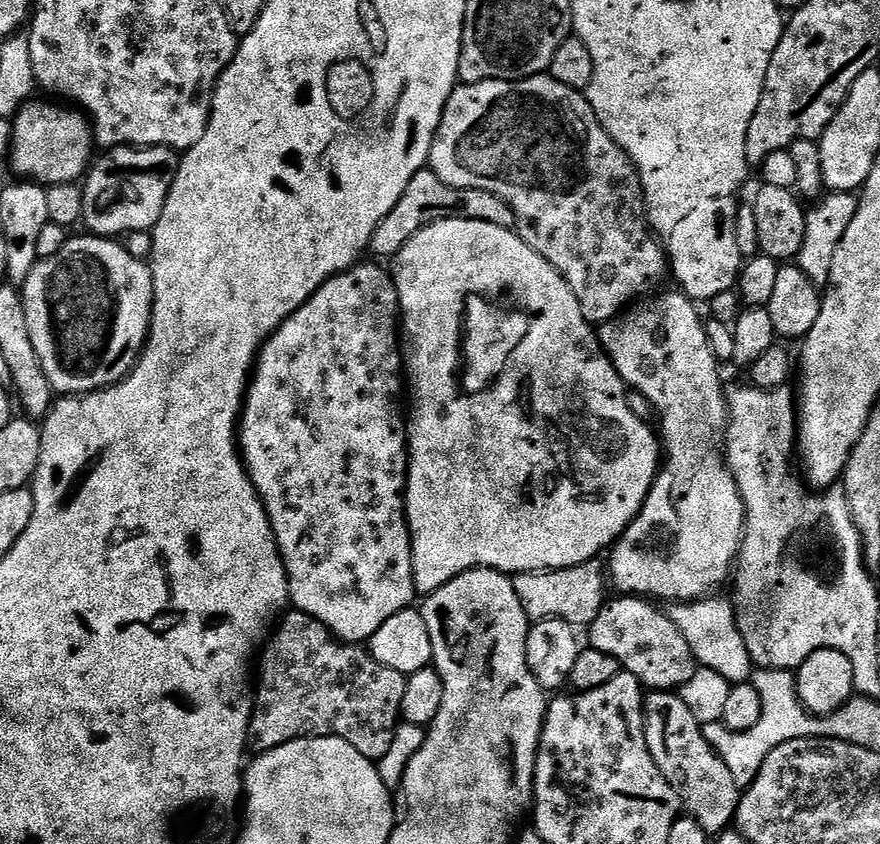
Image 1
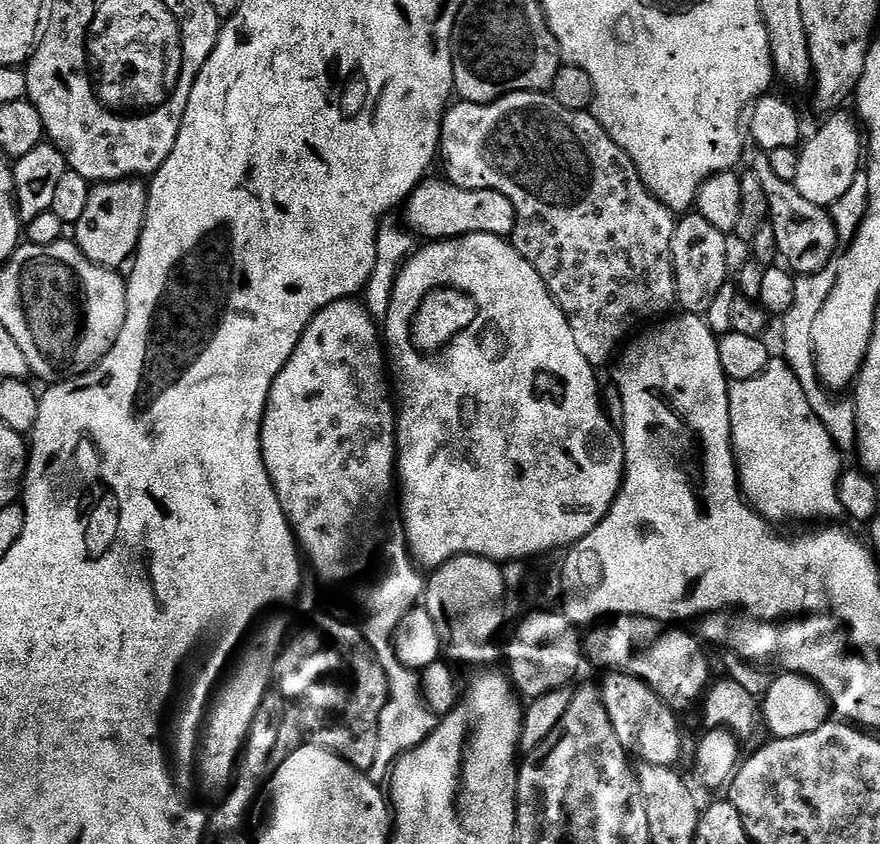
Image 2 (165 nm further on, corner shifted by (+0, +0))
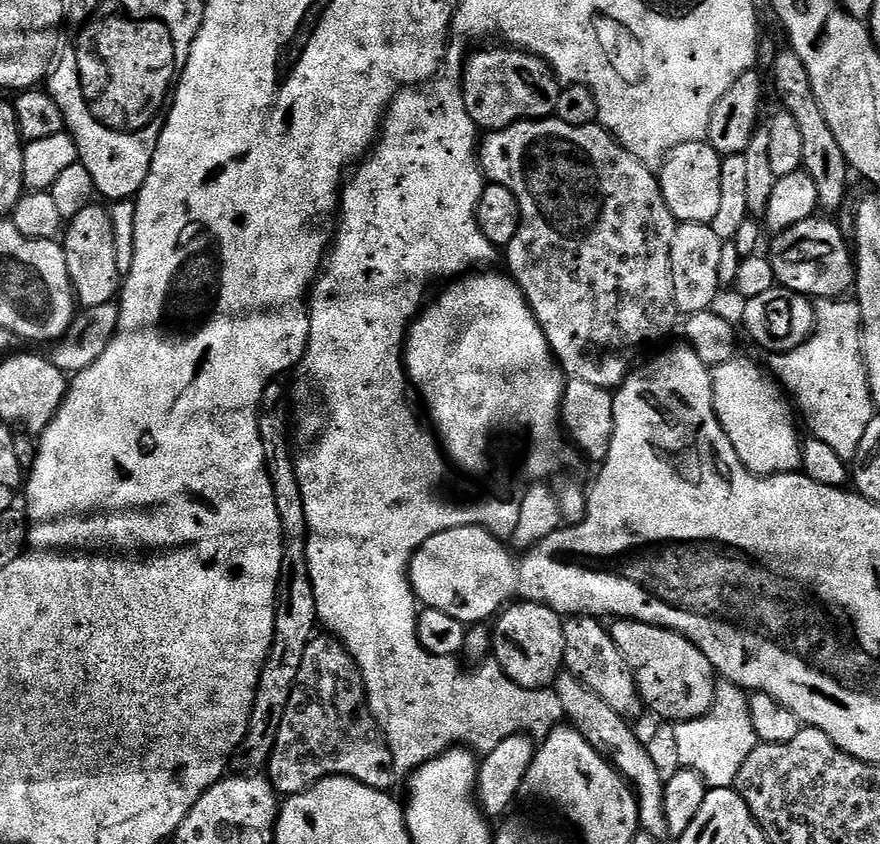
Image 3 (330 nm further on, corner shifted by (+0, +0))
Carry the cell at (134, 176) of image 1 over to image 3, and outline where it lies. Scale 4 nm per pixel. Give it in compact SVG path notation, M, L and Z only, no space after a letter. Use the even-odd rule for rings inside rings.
M94 202L86 206L82 214L67 221L62 247L66 254L66 270L70 274L76 302L81 309L106 306L106 302L119 297L122 277L118 270L118 250L114 246L112 213L107 207L99 208L99 203Z

